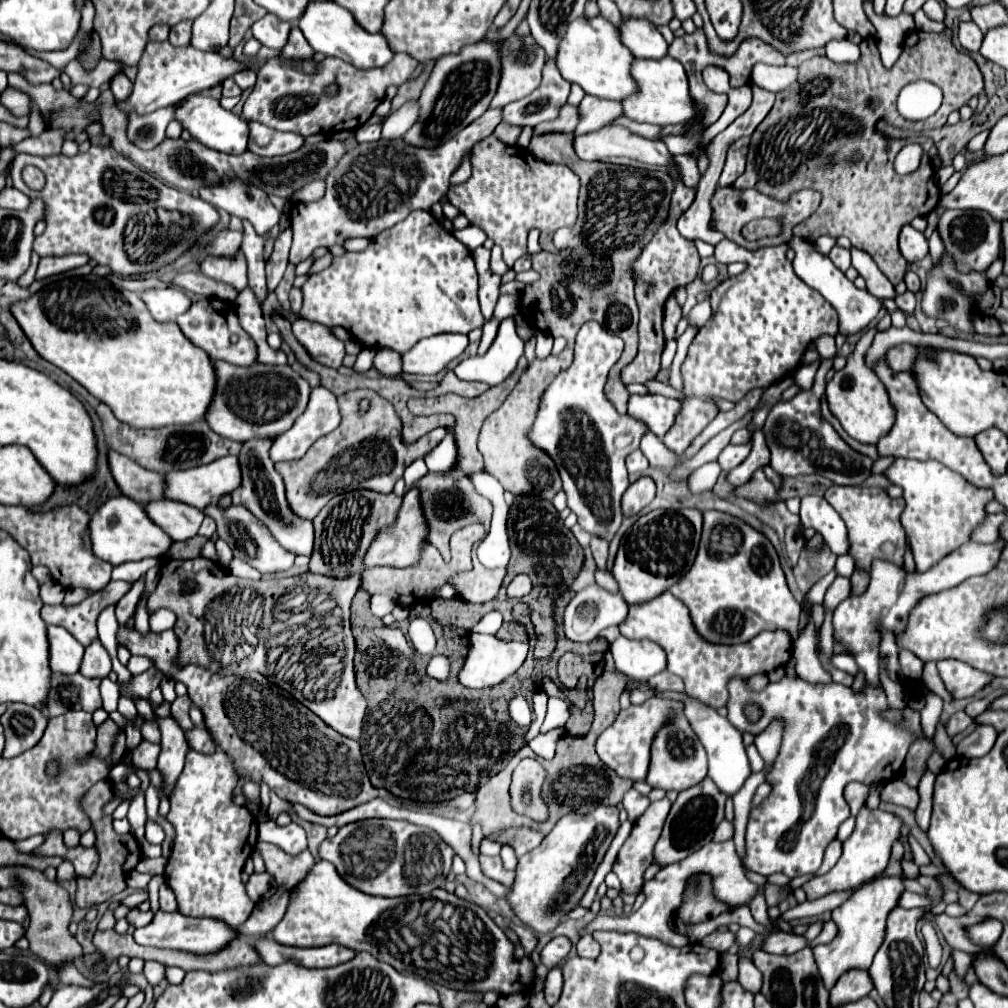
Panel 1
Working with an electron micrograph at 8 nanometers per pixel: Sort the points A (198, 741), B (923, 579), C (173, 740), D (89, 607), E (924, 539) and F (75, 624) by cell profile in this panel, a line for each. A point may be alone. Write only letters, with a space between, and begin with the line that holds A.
A
B
C
D F
E

